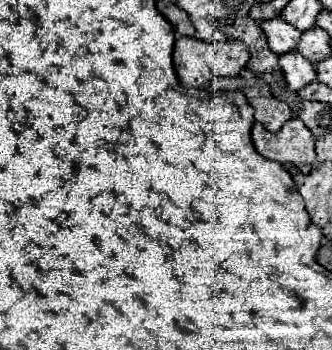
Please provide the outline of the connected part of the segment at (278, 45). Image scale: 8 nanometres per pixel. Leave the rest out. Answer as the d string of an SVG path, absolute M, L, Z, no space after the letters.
M274 17L270 21L264 21L260 25L268 37L268 47L276 53L276 55L282 55L282 53L288 53L288 51L294 51L298 41L300 41L300 31L296 27L292 27L290 23L286 23L282 17Z

